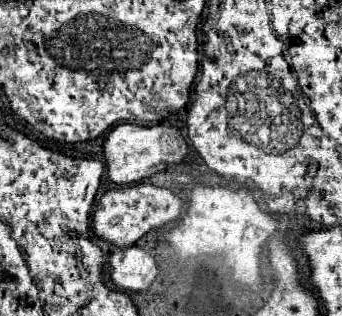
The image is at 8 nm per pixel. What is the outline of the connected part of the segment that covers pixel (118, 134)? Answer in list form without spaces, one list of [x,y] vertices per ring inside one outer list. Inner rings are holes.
[[[118,124],[114,126],[102,144],[102,154],[106,158],[106,174],[114,184],[134,184],[150,178],[154,172],[164,170],[170,164],[178,164],[188,154],[188,144],[180,130],[174,126],[138,126],[138,124]]]

